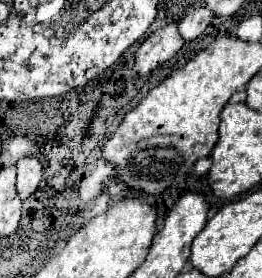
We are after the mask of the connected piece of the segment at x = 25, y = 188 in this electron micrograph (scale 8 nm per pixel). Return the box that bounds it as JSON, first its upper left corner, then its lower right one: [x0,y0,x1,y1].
[17,157,41,199]

